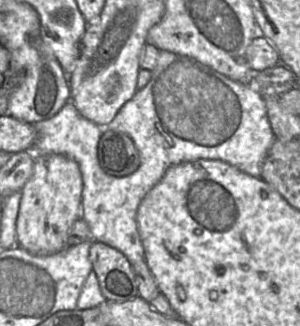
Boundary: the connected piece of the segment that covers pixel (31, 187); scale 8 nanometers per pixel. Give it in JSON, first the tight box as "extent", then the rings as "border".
{"extent":[16,155,83,255],"border":[[[64,155],[35,158],[33,172],[21,190],[16,221],[16,246],[33,255],[59,253],[68,245],[68,234],[81,216],[83,181],[78,164]]]}

